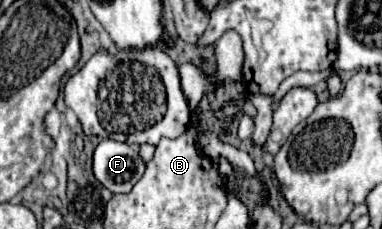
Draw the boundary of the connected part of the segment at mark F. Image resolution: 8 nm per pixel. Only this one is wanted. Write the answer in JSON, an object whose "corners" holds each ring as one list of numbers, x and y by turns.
{"corners":[[103,140,93,154,95,178,113,194,129,192,145,172,139,150,125,142]]}

